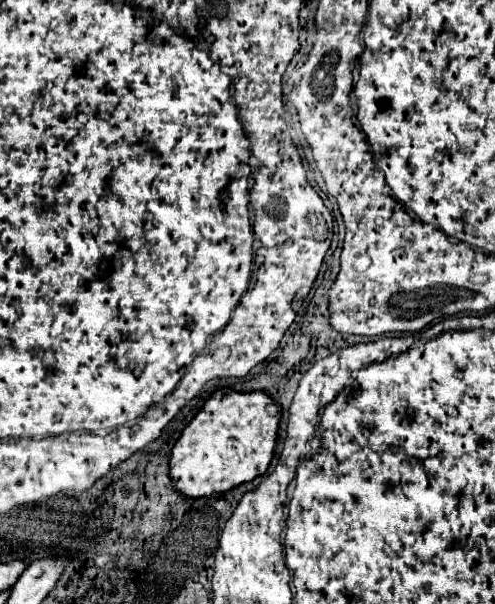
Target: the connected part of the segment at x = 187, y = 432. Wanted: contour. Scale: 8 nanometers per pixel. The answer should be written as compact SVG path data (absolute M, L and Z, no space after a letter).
M215 391L183 429L171 451L169 477L173 489L187 499L199 499L213 493L225 493L263 475L271 463L279 427L279 417L267 413L267 405L271 403L273 399L261 391Z

